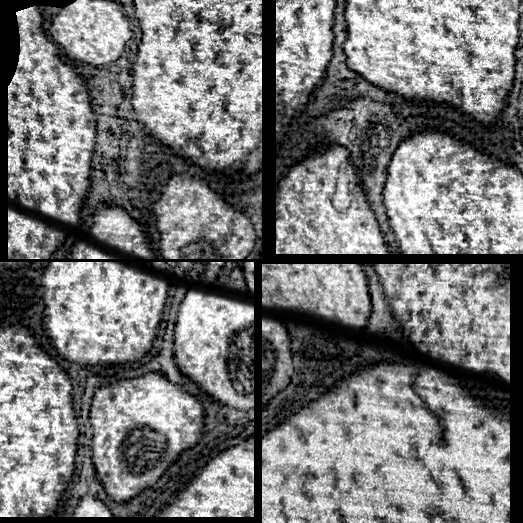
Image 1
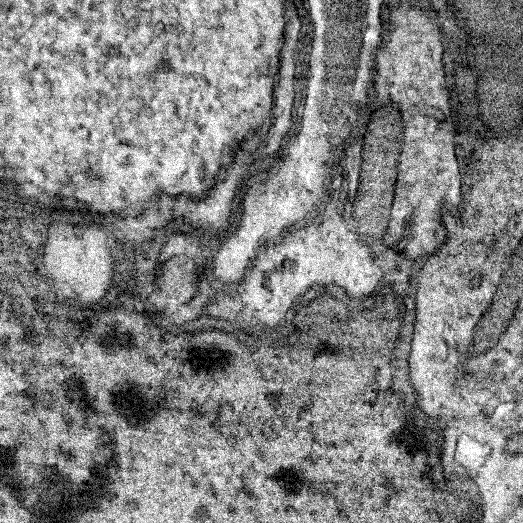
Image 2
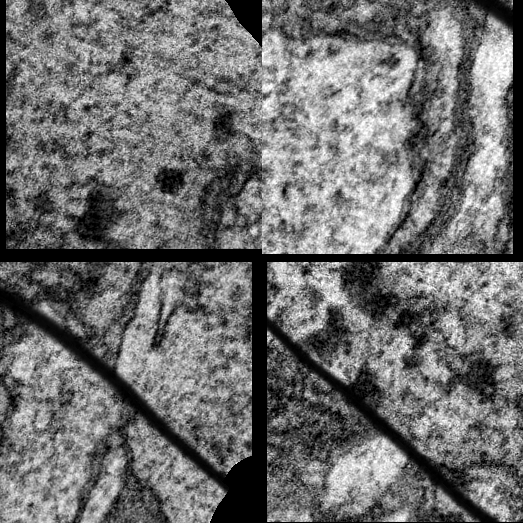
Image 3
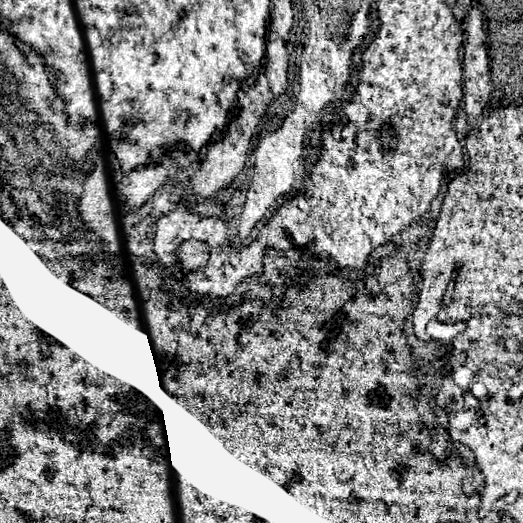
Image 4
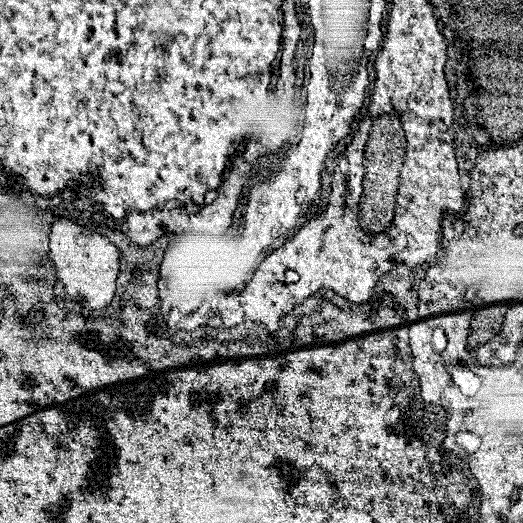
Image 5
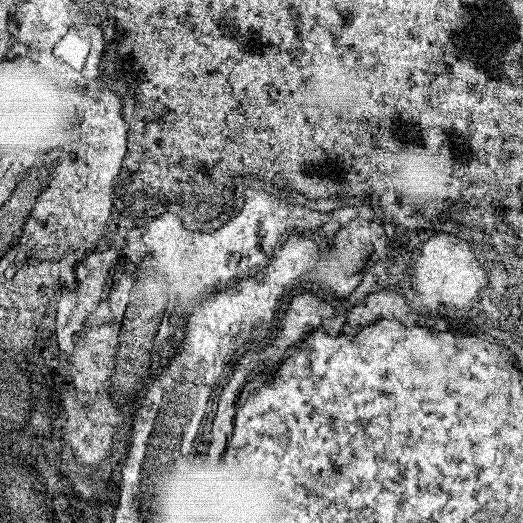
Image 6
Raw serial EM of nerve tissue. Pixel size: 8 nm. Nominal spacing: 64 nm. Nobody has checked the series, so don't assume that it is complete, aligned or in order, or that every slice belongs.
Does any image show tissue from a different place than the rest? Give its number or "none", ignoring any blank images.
1

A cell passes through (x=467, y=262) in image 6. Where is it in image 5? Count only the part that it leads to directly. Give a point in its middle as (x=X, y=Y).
(x=87, y=267)

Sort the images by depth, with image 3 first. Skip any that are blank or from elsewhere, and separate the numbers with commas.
3, 4, 5, 2, 6

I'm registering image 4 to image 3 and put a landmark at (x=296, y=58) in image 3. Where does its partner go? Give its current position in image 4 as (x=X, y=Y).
(x=104, y=77)

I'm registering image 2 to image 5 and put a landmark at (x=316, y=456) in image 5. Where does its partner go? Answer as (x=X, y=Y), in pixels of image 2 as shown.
(x=318, y=467)

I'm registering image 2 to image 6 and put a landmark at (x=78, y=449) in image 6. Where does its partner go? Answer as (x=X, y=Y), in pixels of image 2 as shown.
(x=425, y=57)

